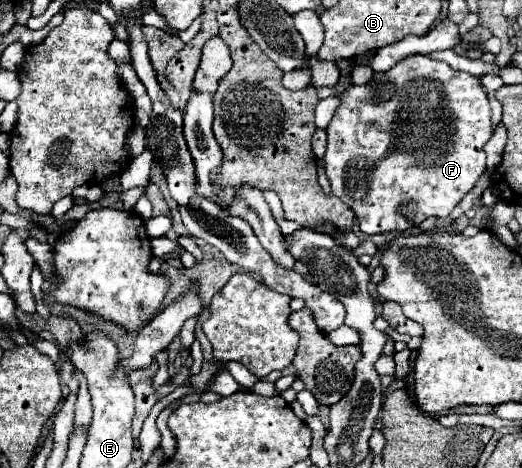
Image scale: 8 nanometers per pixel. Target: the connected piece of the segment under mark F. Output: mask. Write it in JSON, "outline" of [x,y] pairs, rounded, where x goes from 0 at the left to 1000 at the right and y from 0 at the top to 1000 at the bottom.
{"outline":[[[789,118],[789,122],[778,122],[774,130],[759,135],[739,156],[716,156],[709,177],[701,177],[693,186],[674,182],[659,199],[651,199],[651,207],[655,207],[655,224],[644,233],[644,241],[632,259],[632,280],[625,276],[628,318],[621,331],[621,357],[625,357],[625,374],[632,382],[632,395],[636,395],[636,412],[644,421],[651,421],[678,451],[686,489],[693,498],[720,502],[720,498],[743,498],[743,494],[778,494],[785,485],[805,481],[820,464],[858,464],[862,451],[885,429],[885,421],[912,395],[920,374],[931,365],[927,306],[943,288],[943,263],[939,263],[939,220],[935,220],[935,207],[931,207],[927,186],[920,182],[916,165],[908,165],[900,156],[870,152],[862,139],[854,139],[847,130],[831,130],[824,122]]]}

